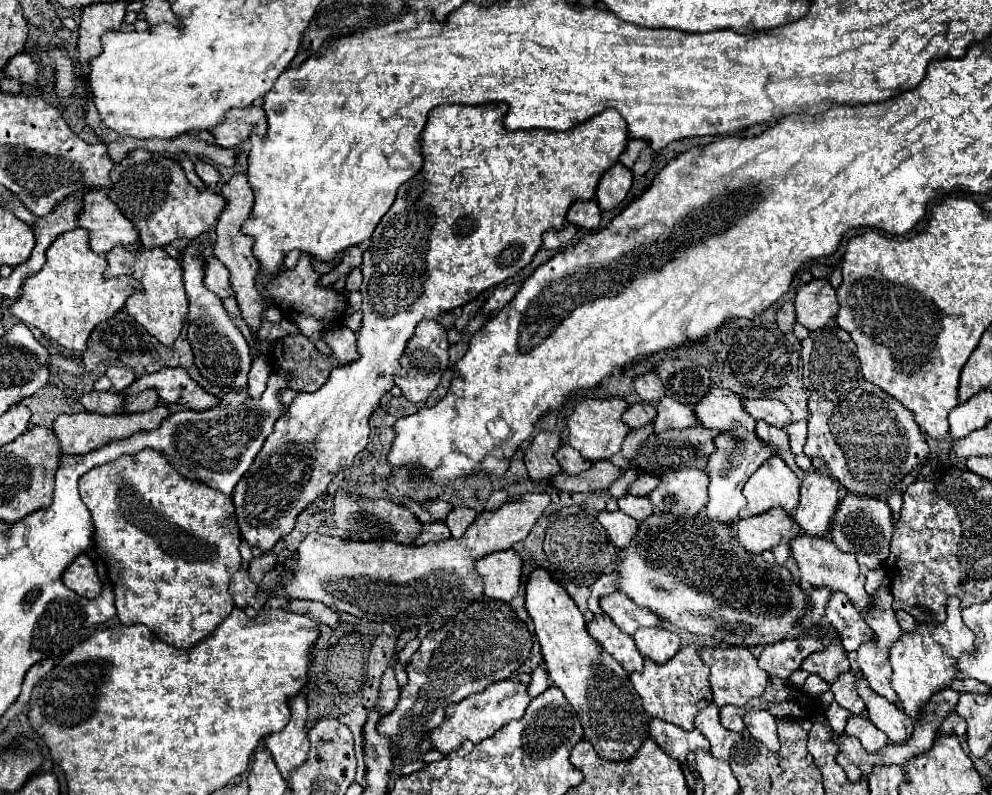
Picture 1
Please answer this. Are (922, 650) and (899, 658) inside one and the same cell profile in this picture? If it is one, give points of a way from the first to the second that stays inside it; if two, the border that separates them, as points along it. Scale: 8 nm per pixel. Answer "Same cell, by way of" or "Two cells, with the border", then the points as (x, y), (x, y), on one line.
Same cell, by way of (899, 659)

